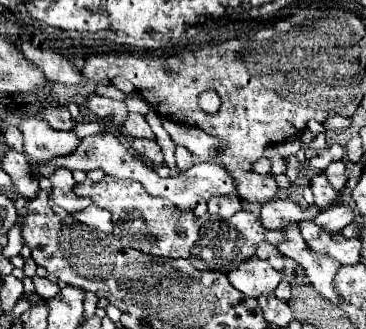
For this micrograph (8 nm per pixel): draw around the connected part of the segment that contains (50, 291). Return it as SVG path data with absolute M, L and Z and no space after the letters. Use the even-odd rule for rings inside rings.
M32 277L32 281L34 281L34 287L36 287L36 293L42 299L50 299L60 291L60 287L56 283L52 283L50 279L46 279L46 277Z

